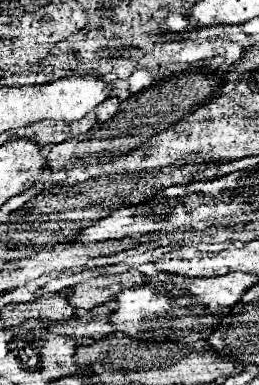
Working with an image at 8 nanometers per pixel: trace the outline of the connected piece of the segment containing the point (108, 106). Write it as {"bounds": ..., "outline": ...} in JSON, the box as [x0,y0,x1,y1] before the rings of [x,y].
{"bounds":[95,96,119,122],"outline":[[[111,96],[111,98],[103,100],[103,102],[95,108],[97,120],[99,120],[99,122],[107,122],[107,120],[117,112],[117,108],[119,108],[119,98],[117,98],[117,96]]]}

